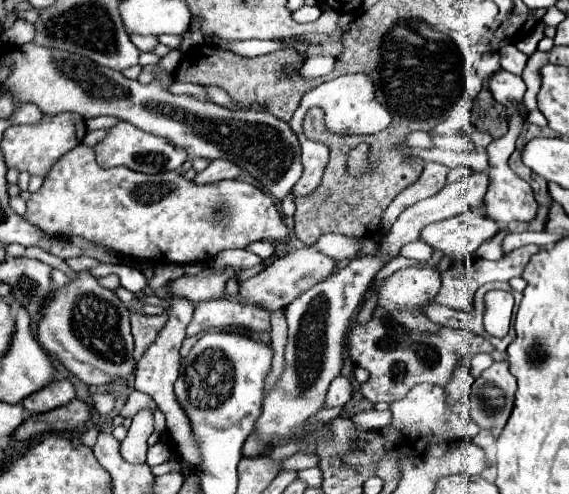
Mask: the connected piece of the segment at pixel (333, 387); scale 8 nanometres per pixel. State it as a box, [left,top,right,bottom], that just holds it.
[325,375,353,407]

